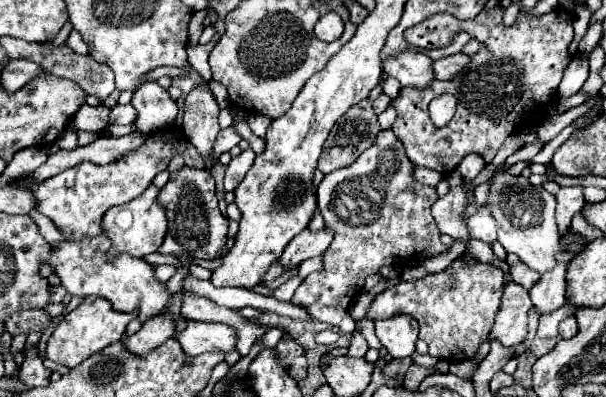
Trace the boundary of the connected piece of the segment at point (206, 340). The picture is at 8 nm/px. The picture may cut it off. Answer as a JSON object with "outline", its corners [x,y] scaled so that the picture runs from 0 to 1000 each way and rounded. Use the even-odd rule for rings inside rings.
{"outline":[[[314,809],[310,824],[290,849],[314,899],[333,889],[380,889],[389,884],[389,829],[370,814],[330,814]]]}

